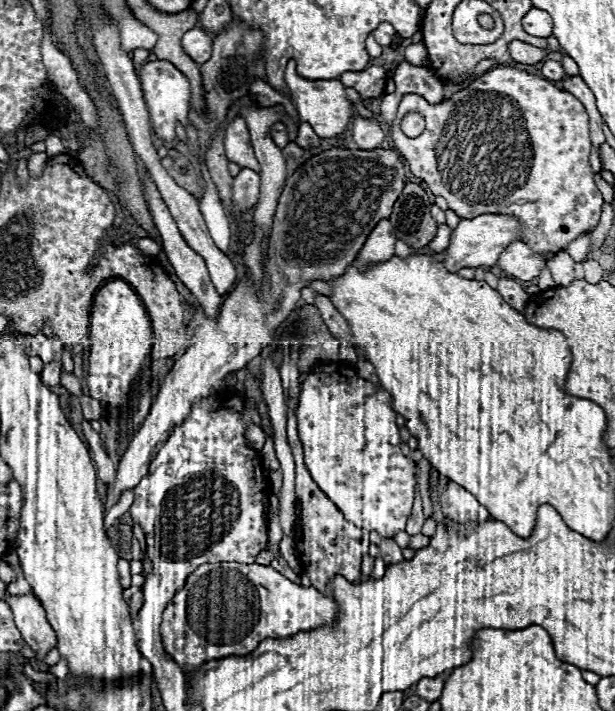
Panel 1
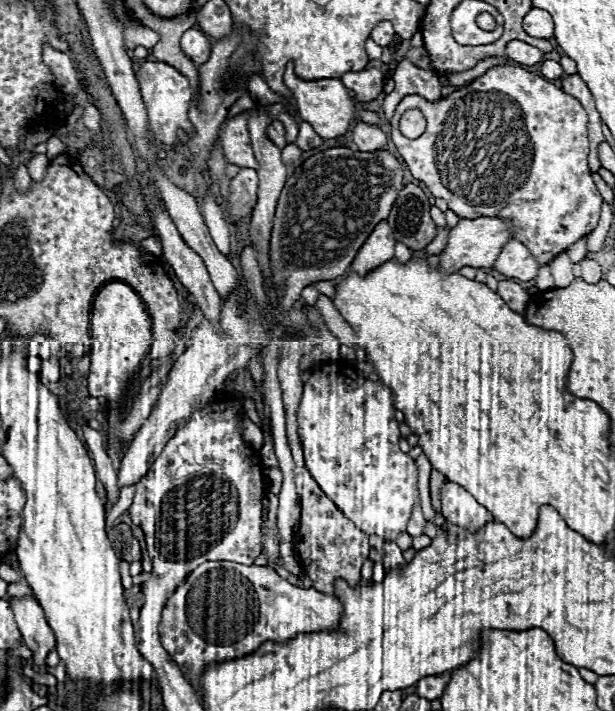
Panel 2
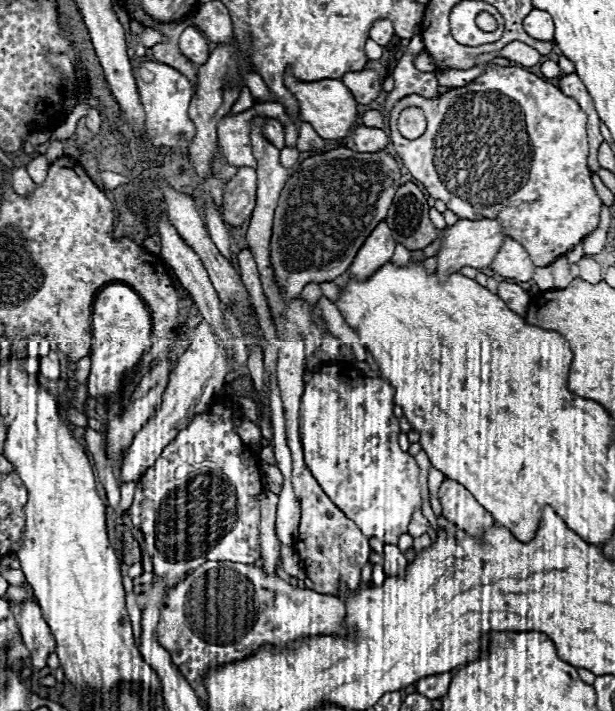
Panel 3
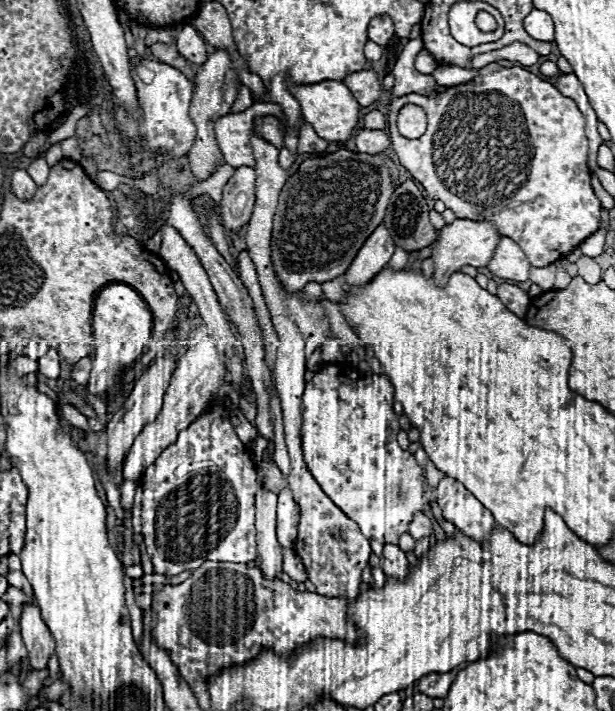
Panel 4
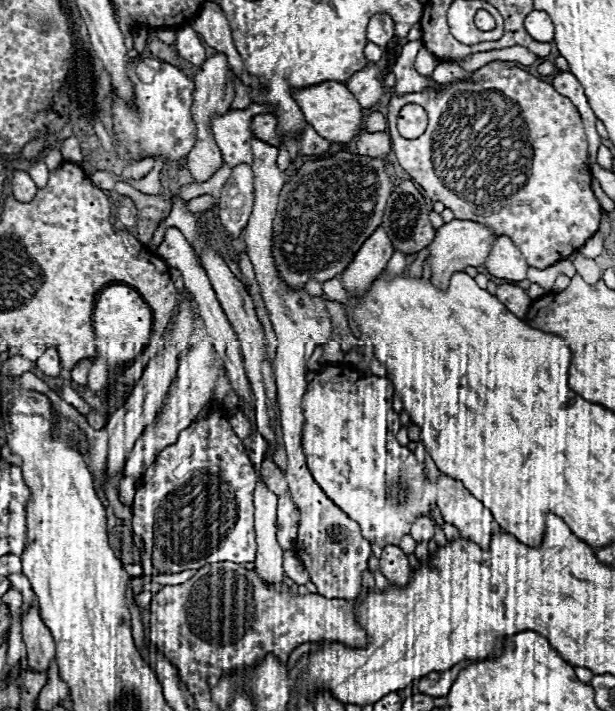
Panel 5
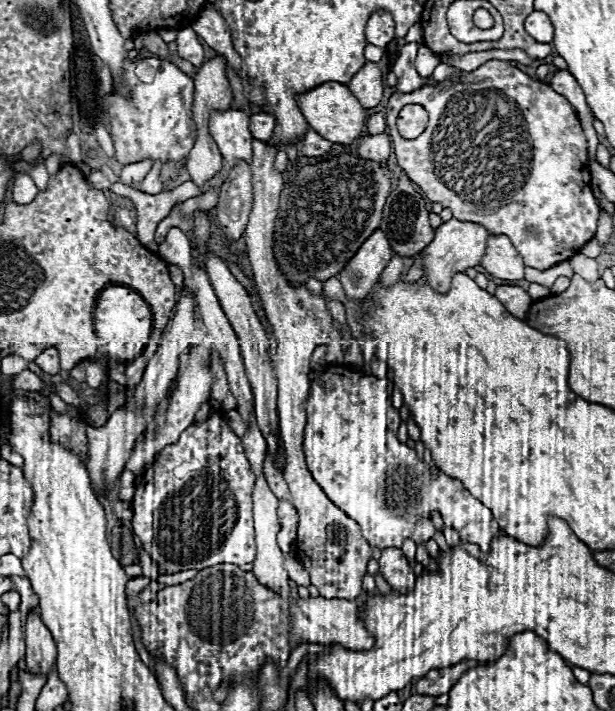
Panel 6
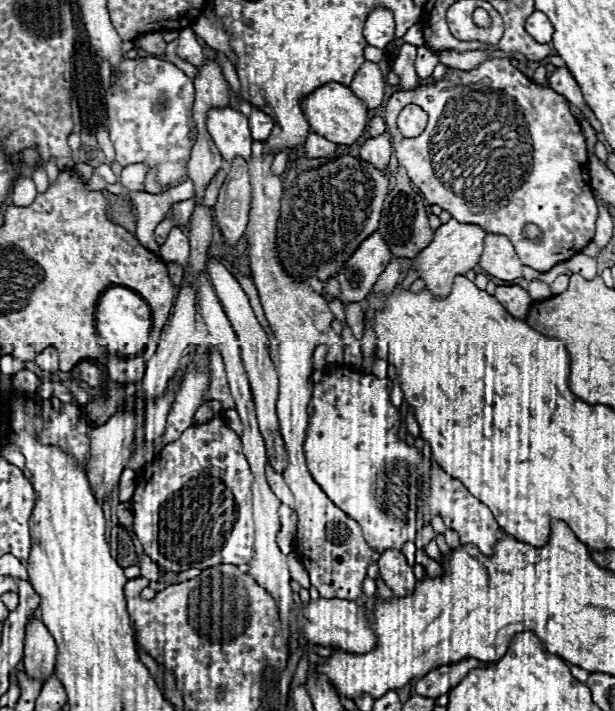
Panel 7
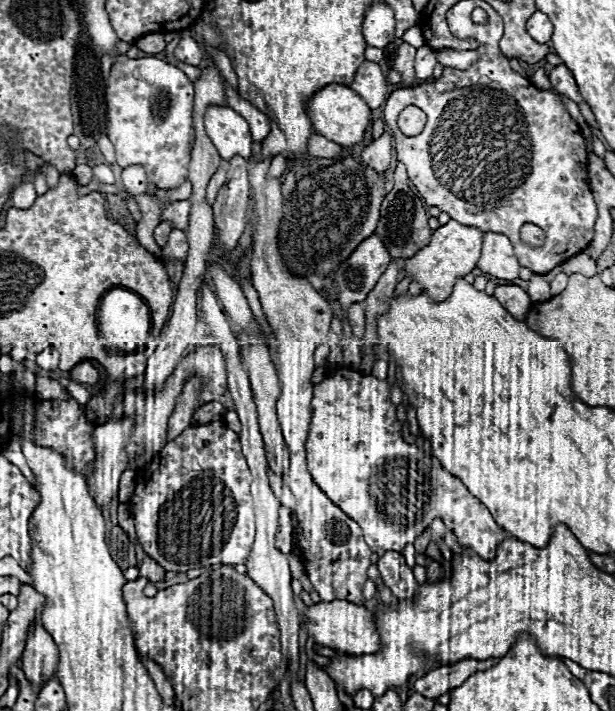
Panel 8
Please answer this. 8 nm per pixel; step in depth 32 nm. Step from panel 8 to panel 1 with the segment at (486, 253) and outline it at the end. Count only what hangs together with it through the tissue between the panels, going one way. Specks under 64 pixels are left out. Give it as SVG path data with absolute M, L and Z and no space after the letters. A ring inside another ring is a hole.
M516 240L510 246L506 246L506 250L500 254L496 266L512 278L532 280L540 274L540 270L546 266L546 262L538 254L534 254L524 242Z

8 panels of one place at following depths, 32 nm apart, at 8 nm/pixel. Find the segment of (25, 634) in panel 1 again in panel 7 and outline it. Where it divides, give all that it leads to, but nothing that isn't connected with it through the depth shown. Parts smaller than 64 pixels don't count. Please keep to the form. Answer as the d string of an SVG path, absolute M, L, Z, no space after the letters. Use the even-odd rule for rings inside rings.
M32 618L26 626L26 648L24 648L24 672L34 680L48 680L56 668L56 644L46 626Z

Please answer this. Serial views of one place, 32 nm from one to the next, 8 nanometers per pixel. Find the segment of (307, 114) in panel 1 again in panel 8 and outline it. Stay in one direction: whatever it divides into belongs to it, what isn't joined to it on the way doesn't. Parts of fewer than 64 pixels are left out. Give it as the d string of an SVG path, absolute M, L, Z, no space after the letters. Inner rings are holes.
M328 84L322 90L318 90L310 102L308 102L308 116L312 120L312 126L318 134L324 134L324 138L338 142L342 146L356 146L364 140L364 134L372 122L370 118L372 110L368 104L348 86L342 84Z

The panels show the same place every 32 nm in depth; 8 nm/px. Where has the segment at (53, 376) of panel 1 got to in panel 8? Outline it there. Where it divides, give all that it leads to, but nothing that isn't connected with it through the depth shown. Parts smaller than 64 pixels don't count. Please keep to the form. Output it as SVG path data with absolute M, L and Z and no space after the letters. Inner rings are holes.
M46 348L36 354L36 364L44 370L56 370L58 368L58 350L56 348Z

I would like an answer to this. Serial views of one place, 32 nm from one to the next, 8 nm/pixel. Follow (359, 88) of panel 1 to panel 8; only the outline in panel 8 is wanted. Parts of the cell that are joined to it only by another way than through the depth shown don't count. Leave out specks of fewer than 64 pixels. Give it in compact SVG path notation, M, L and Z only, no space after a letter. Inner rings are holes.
M368 60L358 68L356 78L350 84L350 88L356 94L360 94L370 108L380 108L388 94L388 84L386 84L386 78L384 78L380 66L376 62L368 62Z

